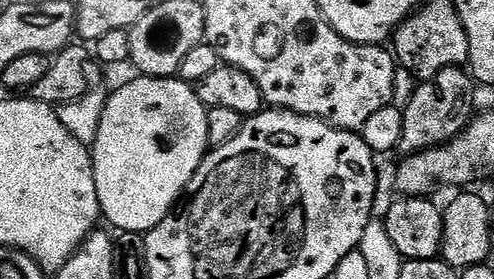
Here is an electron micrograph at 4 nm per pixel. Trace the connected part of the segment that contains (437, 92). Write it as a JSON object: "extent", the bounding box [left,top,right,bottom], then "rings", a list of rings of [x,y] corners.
{"extent":[398,67,476,154],"rings":[[[465,67],[440,70],[440,74],[436,74],[432,79],[421,81],[415,87],[408,106],[402,109],[404,114],[404,134],[398,143],[398,152],[413,154],[423,152],[429,148],[439,148],[441,144],[447,144],[449,140],[460,135],[470,124],[476,112],[476,107],[474,108],[474,88],[476,89],[476,81]]]}

